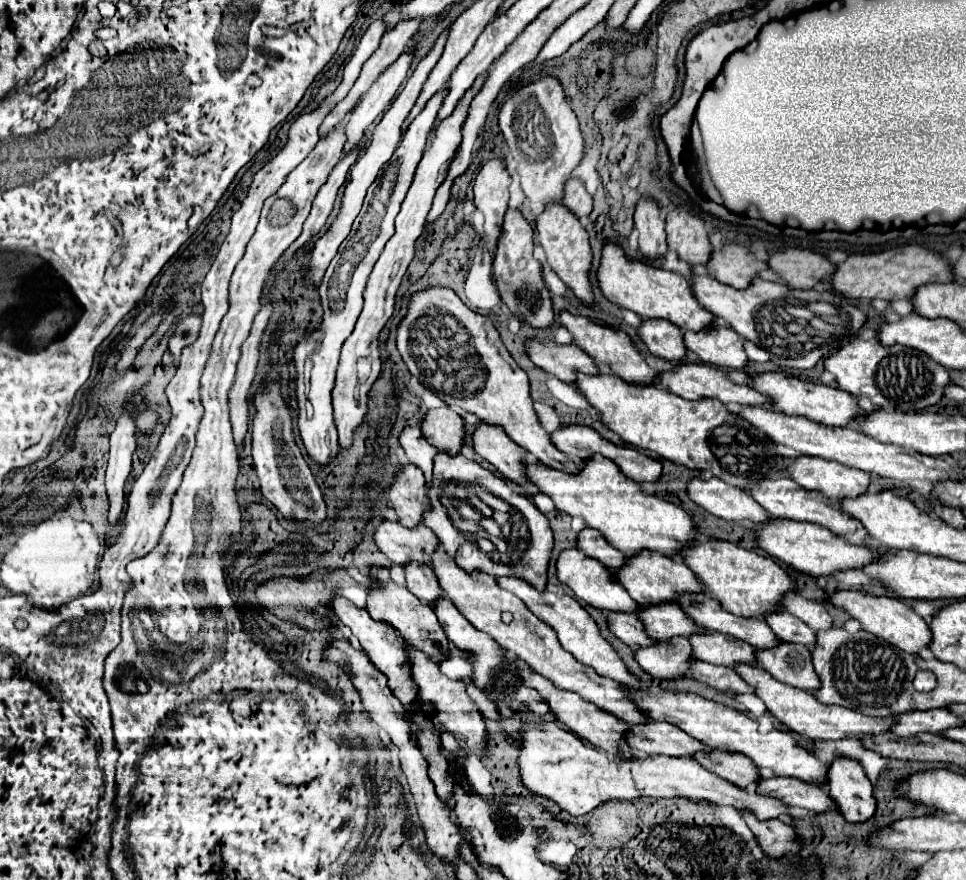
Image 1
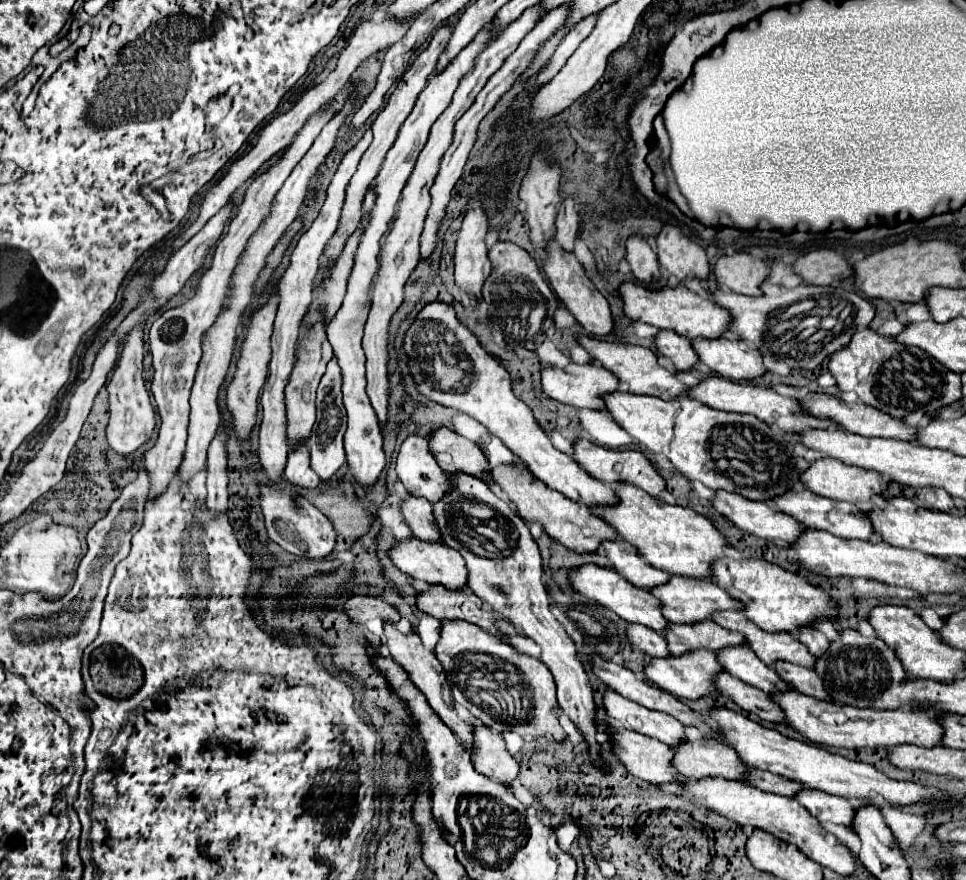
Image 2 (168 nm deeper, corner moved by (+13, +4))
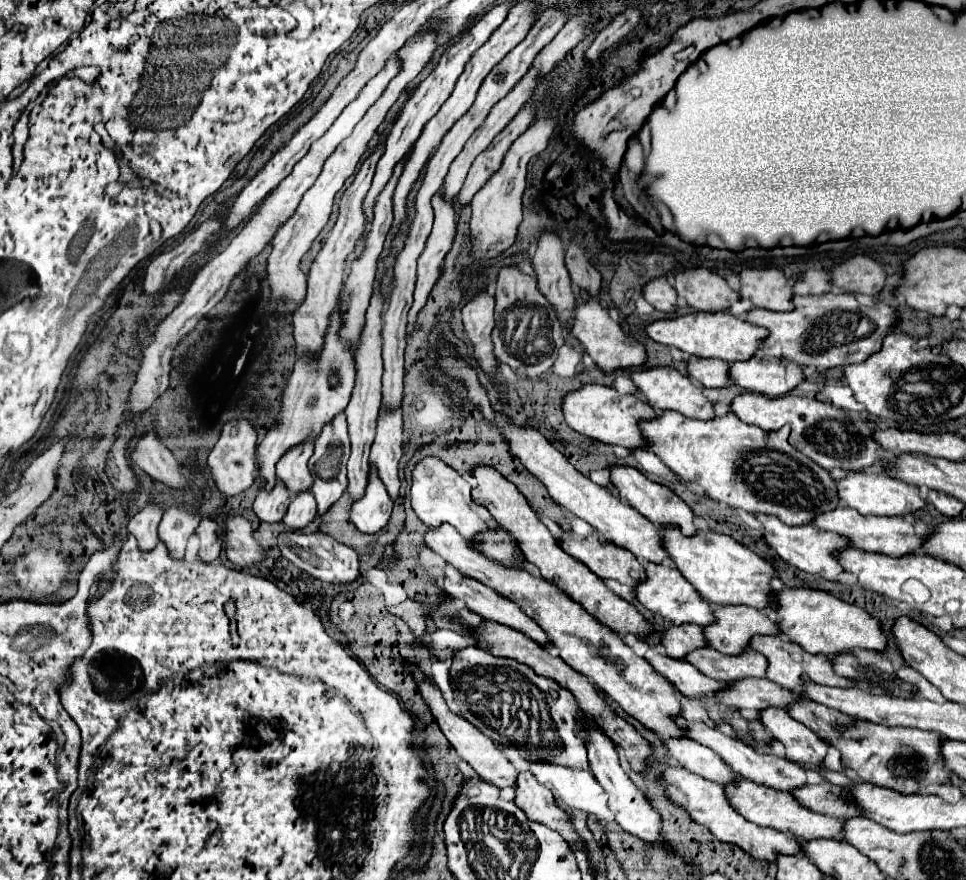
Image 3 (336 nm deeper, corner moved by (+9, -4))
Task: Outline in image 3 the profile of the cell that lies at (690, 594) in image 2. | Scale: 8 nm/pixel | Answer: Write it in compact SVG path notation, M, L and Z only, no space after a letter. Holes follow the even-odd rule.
M715 606L715 622L703 628L707 646L723 654L739 654L753 634L779 634L775 620L751 606Z

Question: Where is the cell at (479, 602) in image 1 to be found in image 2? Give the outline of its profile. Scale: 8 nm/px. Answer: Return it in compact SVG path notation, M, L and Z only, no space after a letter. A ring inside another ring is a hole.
M613 690L605 694L605 712L613 726L635 730L649 738L657 738L659 742L671 748L687 742L685 726L679 720L671 718L669 714L647 710L645 706L635 704Z

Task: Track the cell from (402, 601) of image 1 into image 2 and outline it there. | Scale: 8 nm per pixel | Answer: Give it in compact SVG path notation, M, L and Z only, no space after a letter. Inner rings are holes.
M385 622L383 634L385 634L385 640L383 640L383 642L387 644L387 648L389 648L389 652L391 652L391 658L409 674L411 682L423 692L423 696L427 698L427 702L429 702L429 706L433 708L433 712L453 730L453 734L461 740L461 744L463 744L465 748L471 748L471 746L473 746L473 724L471 724L471 722L465 722L465 720L461 720L461 718L457 716L457 710L455 710L453 700L451 700L451 688L449 688L447 678L445 678L445 674L443 674L443 666L441 666L441 662L435 658L435 654L423 646L423 642L421 642L421 638L419 638L417 632L405 636L405 634L397 632L391 622Z

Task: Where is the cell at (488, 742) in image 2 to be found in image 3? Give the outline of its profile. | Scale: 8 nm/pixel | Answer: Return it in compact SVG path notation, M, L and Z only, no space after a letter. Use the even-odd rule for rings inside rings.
M531 772L519 774L515 782L515 804L527 814L527 818L537 820L549 828L555 828L573 850L585 848L585 842L573 830L565 812L555 804L551 790L541 786Z

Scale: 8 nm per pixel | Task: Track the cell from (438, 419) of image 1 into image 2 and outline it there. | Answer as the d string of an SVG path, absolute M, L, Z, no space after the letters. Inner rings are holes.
M439 428L437 432L433 432L429 446L431 446L431 452L435 454L435 460L445 470L445 474L463 472L487 482L491 474L489 460L485 458L481 448L471 440L447 428Z

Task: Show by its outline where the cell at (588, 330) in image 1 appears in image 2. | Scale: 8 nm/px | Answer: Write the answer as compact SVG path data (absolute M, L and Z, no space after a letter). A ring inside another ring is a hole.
M581 336L579 344L595 358L595 362L599 366L607 368L621 382L625 382L627 384L627 392L631 392L631 394L649 394L649 396L657 396L657 398L663 398L663 400L675 400L679 396L685 396L687 390L689 390L683 382L679 382L675 378L675 374L671 374L667 368L659 366L657 354L653 350L649 350L649 348L631 346L631 344L601 342L601 340L591 340L587 336Z

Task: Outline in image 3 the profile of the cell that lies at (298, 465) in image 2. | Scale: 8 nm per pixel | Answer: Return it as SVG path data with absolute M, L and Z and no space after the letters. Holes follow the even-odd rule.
M303 490L291 498L291 504L289 504L289 510L287 510L283 522L289 528L299 530L299 528L307 526L315 516L317 516L315 498L313 498L311 490Z

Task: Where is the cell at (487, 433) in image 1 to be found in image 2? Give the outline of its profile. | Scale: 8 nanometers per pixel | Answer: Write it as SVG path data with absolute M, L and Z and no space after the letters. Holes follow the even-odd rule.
M497 466L497 468L493 468L493 474L495 474L495 484L503 488L503 492L509 496L509 500L521 512L521 516L543 524L547 534L553 540L561 542L565 548L569 548L577 554L589 554L589 552L597 552L603 540L613 540L613 538L617 540L617 532L611 526L607 526L605 520L597 518L589 508L569 500L567 496L559 494L557 490L547 488L545 484L535 480L527 468Z

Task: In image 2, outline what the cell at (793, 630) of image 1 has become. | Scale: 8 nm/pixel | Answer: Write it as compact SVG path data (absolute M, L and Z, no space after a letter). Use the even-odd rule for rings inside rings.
M803 630L803 634L793 634L793 636L799 638L799 642L803 642L815 658L821 658L831 644L819 630Z

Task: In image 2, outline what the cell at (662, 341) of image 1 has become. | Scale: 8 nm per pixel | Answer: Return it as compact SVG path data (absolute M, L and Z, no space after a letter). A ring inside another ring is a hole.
M661 330L659 336L655 338L655 342L657 342L659 354L671 358L673 364L677 366L677 370L691 370L699 362L699 356L693 350L691 340L679 336L671 330Z

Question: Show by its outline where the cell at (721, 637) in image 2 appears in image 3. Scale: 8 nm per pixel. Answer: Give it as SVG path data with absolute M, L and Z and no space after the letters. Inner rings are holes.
M705 646L703 650L695 650L687 654L685 660L691 662L699 672L721 682L731 682L731 680L749 678L749 676L763 678L767 668L767 658L751 648L747 648L743 654L727 656Z

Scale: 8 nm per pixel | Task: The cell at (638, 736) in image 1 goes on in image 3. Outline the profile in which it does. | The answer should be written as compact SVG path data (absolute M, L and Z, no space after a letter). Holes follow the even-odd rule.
M739 776L739 786L723 786L727 800L731 806L747 820L755 822L757 826L767 826L775 828L781 832L791 832L801 840L811 840L811 838L837 838L843 840L843 830L841 830L841 820L839 818L829 818L823 814L815 814L799 802L791 794L775 794L775 790L769 790L769 786L757 786L757 782L751 782L749 778Z

